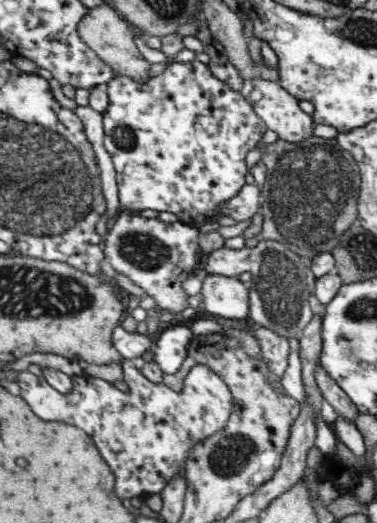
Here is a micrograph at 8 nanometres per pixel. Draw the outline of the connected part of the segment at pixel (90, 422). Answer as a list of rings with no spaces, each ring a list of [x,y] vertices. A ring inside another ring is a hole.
[[[122,359],[122,380],[129,391],[122,392],[112,383],[87,374],[71,376],[70,392],[57,392],[44,378],[37,377],[29,371],[17,375],[19,396],[28,404],[31,413],[48,423],[65,423],[81,428],[91,436],[93,445],[97,446],[101,458],[107,462],[115,476],[115,496],[117,498],[139,498],[160,494],[167,481],[175,475],[181,475],[182,464],[195,443],[221,430],[231,414],[232,398],[225,383],[212,371],[197,364],[189,369],[183,379],[181,392],[175,392],[162,382],[153,384],[140,375],[139,369],[130,359]]]

